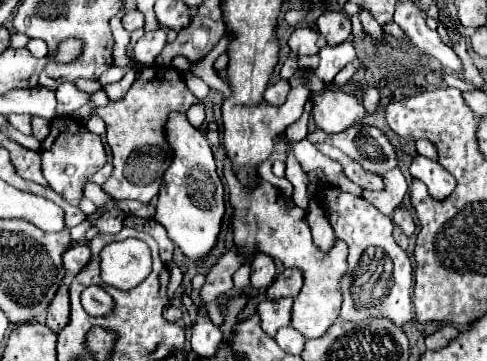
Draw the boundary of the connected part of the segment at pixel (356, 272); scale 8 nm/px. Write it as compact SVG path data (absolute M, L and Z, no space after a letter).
M320 187L316 189L314 199L330 211L328 223L332 225L336 237L348 245L348 269L340 279L344 297L340 319L360 323L368 317L388 317L388 321L402 327L414 323L410 291L414 281L414 267L392 237L394 223L390 217L382 214L364 197L344 193L338 187Z

